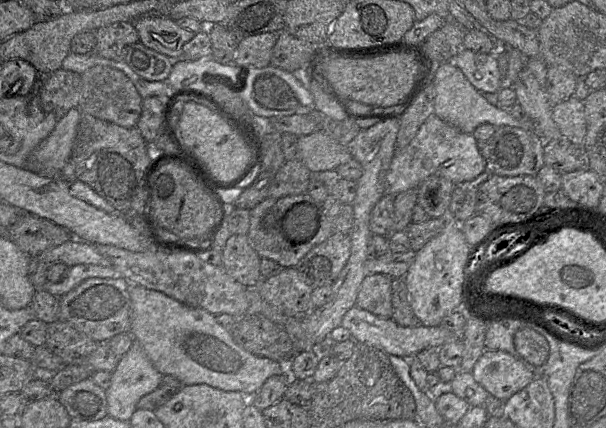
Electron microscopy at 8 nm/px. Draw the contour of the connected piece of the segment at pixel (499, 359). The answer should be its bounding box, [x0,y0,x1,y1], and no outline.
[471,349,535,401]

